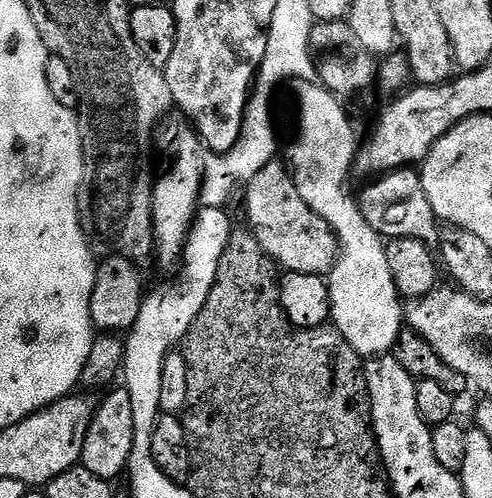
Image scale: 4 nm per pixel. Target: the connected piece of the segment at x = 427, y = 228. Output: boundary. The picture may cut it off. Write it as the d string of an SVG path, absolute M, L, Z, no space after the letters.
M403 168L375 177L373 181L356 198L360 212L370 227L386 240L411 238L420 240L425 246L437 247L440 242L440 223L436 212L432 212L432 204L428 204L428 192L424 192L421 173L414 168Z

